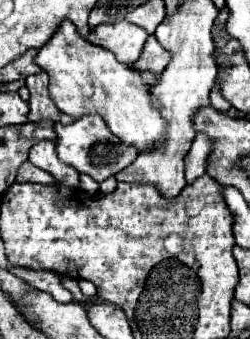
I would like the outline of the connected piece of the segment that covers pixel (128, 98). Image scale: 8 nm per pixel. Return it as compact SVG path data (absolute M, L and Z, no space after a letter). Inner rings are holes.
M63 20L49 42L37 52L35 64L49 74L49 96L55 106L61 108L61 112L73 118L99 114L111 132L123 140L123 144L135 146L137 150L147 150L161 144L167 122L151 106L151 94L141 82L141 76L135 70L119 64L117 58L105 48L89 44L85 38L81 38L69 20Z

